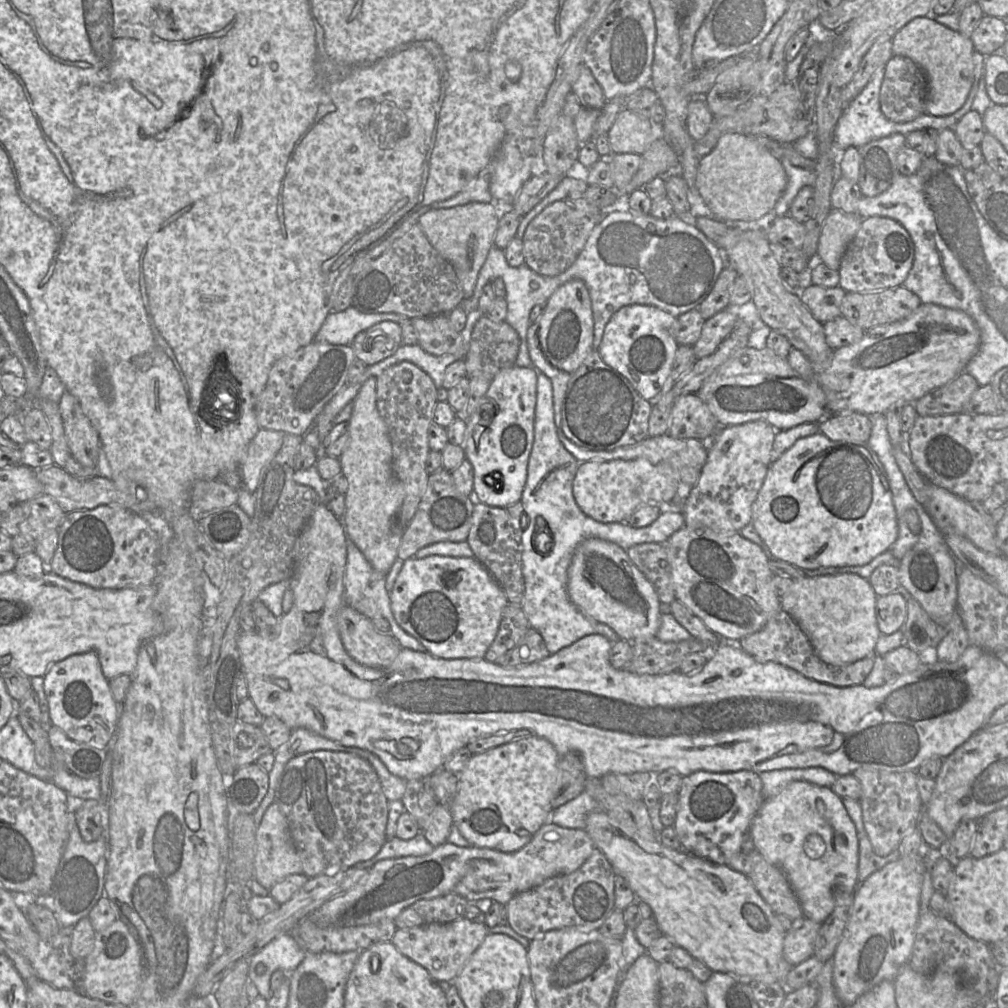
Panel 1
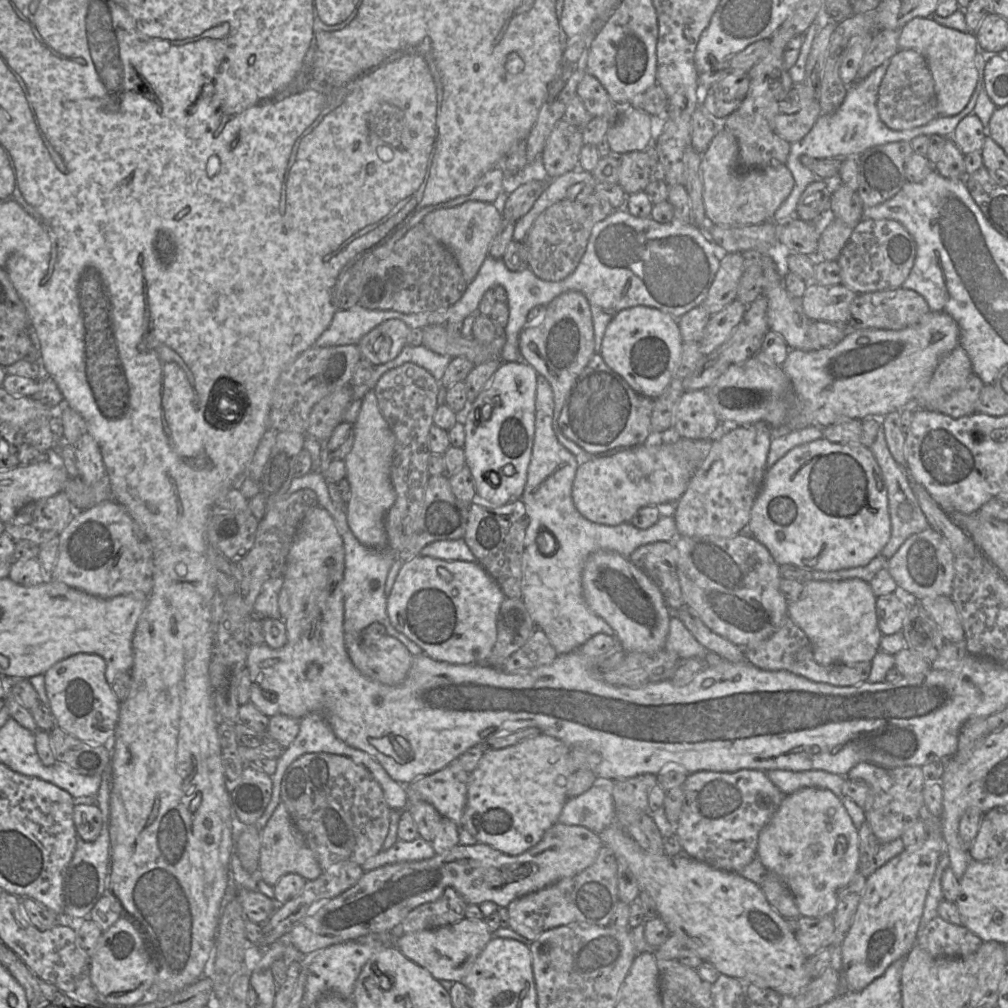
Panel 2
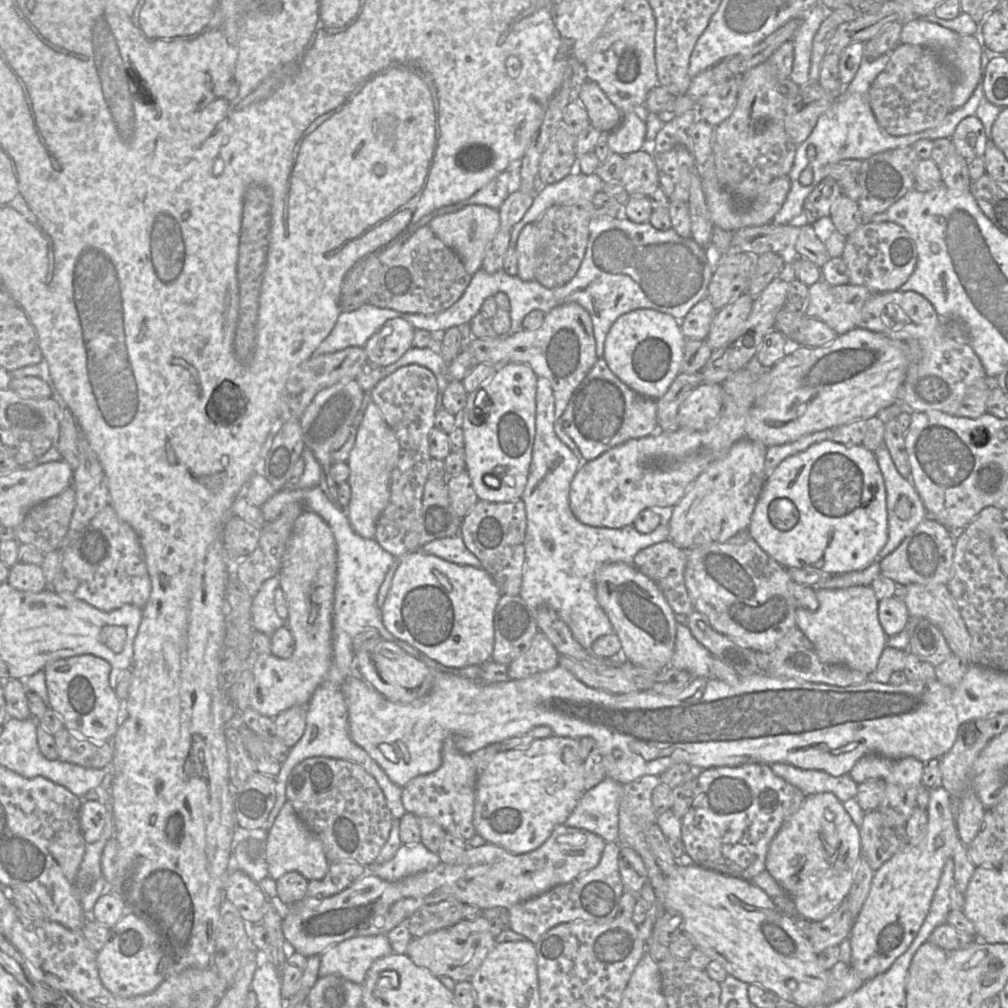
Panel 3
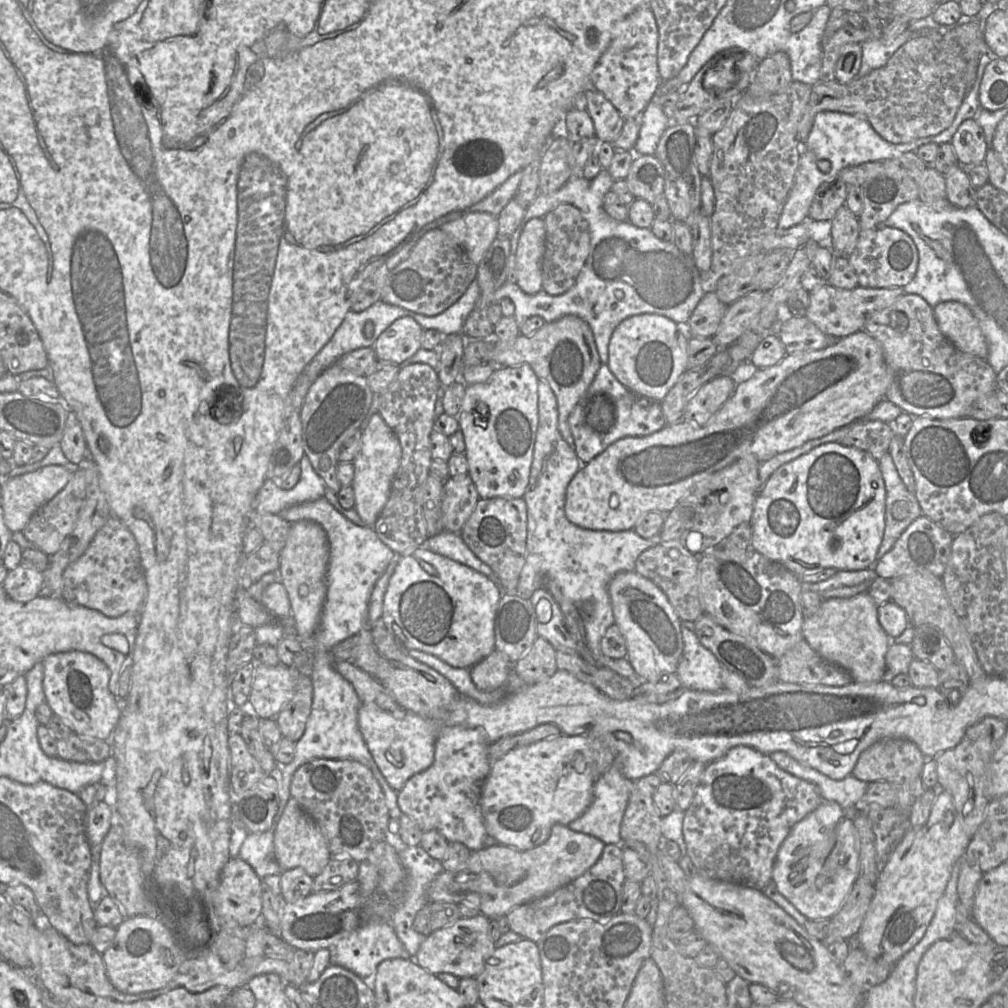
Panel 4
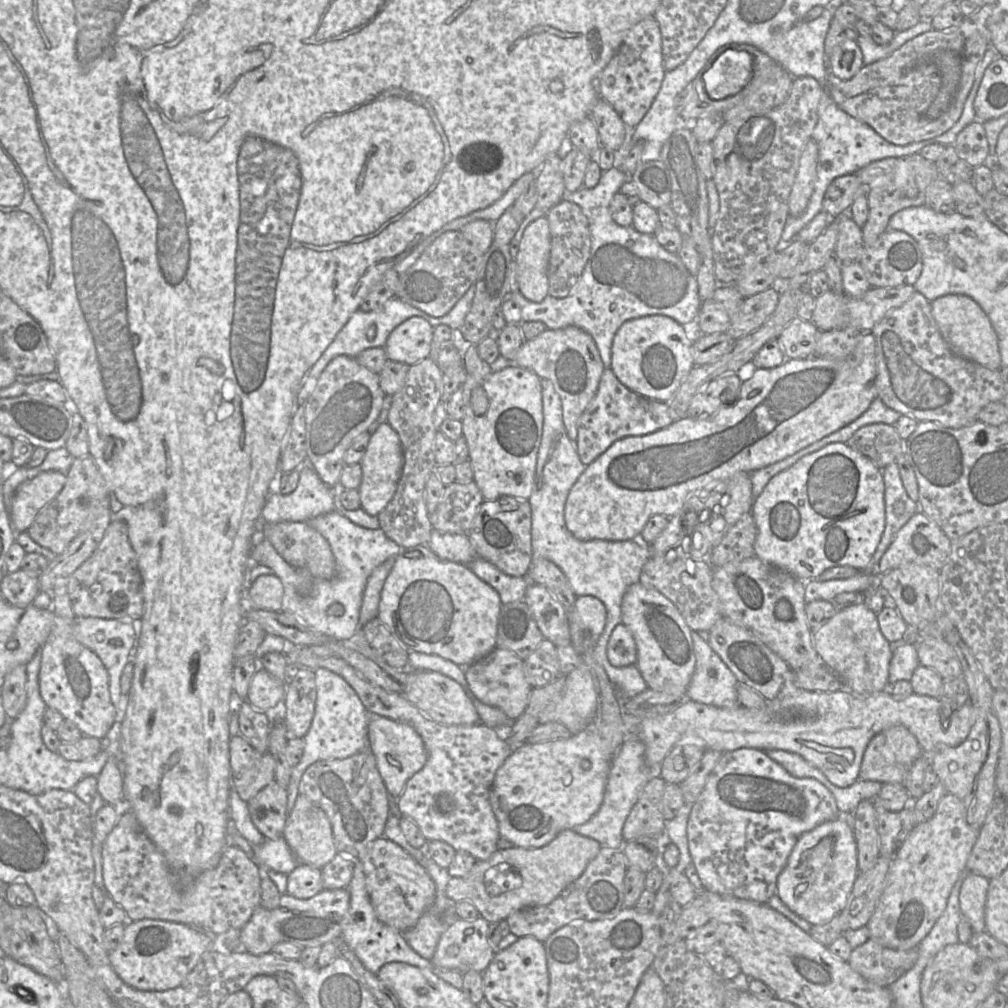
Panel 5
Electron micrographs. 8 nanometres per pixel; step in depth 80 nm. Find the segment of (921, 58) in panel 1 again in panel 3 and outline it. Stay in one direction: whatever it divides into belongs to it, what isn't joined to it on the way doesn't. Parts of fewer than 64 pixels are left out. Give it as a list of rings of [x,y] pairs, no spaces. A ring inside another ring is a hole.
[[[917,18],[903,24],[900,43],[919,45],[937,52],[945,63],[954,67],[959,73],[959,80],[955,82],[953,89],[953,108],[957,109],[969,100],[980,77],[982,47],[976,35],[961,35],[938,24]]]

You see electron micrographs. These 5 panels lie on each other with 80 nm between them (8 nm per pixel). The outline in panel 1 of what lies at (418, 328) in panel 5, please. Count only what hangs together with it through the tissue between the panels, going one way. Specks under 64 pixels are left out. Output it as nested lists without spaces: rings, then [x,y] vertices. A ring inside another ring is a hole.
[[[382,321],[358,333],[350,345],[356,358],[367,365],[392,356],[402,345],[401,325]]]

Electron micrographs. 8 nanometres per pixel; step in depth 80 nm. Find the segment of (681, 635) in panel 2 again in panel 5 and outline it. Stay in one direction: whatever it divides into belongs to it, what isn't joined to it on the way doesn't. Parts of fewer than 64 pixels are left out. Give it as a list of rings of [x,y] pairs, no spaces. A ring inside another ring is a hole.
[[[691,631],[696,666],[686,697],[715,707],[739,705],[738,680],[700,632]]]

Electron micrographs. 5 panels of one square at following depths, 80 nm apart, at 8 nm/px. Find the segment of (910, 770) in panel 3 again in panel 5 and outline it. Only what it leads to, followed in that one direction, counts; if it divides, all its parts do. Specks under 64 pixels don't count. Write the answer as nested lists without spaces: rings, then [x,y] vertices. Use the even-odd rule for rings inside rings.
[[[903,725],[888,727],[875,734],[869,741],[859,770],[860,780],[885,783],[902,783],[916,759],[924,754],[915,736]]]

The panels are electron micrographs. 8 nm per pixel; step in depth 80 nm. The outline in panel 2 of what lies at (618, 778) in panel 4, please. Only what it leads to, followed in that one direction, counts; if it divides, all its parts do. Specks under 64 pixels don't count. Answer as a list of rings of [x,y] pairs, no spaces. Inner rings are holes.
[[[597,778],[594,785],[582,794],[568,798],[558,822],[580,825],[599,834],[614,821],[616,812],[612,795],[614,780]]]

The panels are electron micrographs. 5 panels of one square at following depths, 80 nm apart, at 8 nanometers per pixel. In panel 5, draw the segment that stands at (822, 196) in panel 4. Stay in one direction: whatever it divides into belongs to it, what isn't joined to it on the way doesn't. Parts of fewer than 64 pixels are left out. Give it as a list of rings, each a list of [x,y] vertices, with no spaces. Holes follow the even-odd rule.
[[[855,174],[835,178],[827,187],[822,201],[822,211],[832,217],[846,215],[855,197],[863,188]]]

